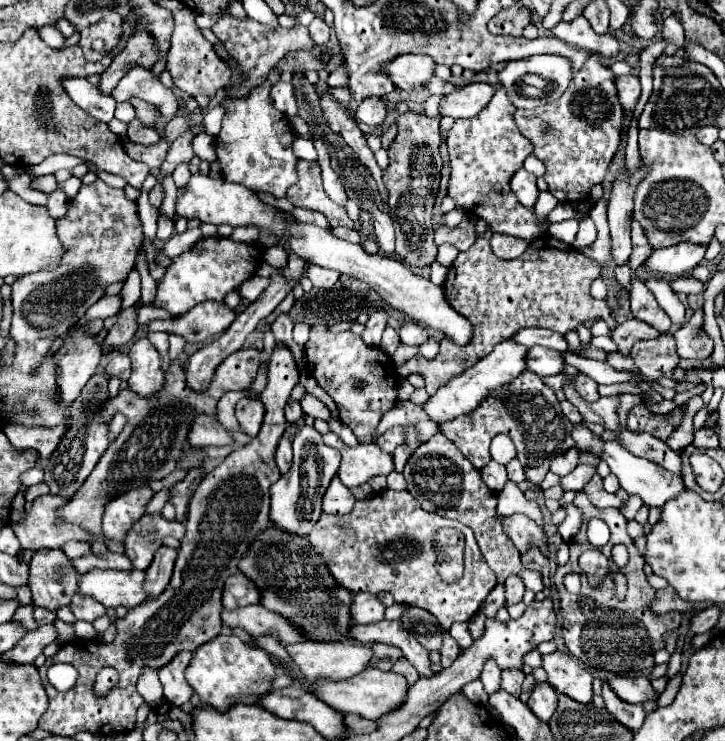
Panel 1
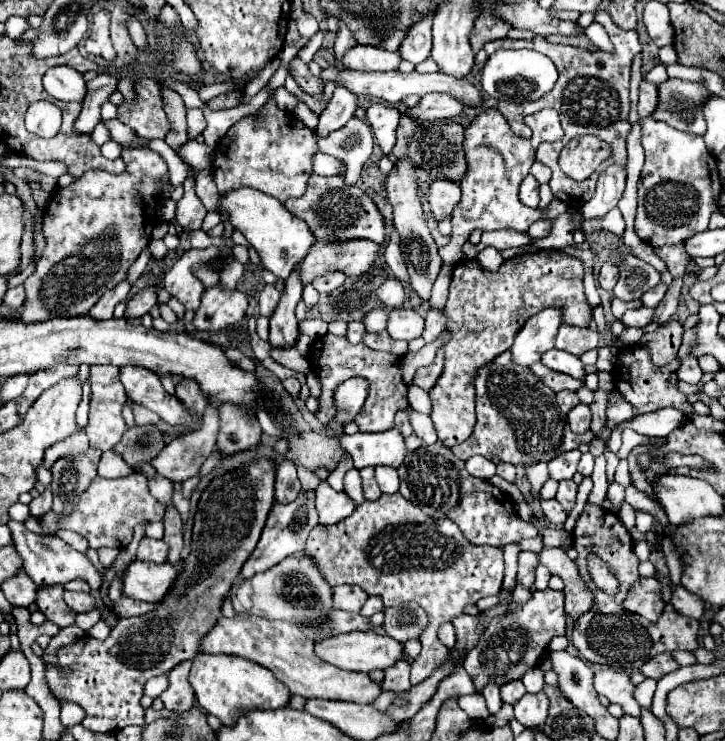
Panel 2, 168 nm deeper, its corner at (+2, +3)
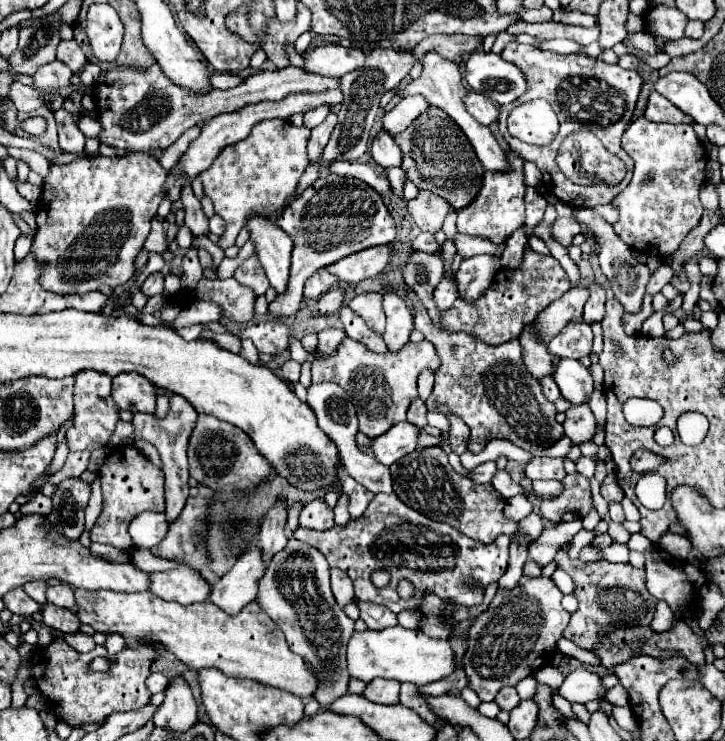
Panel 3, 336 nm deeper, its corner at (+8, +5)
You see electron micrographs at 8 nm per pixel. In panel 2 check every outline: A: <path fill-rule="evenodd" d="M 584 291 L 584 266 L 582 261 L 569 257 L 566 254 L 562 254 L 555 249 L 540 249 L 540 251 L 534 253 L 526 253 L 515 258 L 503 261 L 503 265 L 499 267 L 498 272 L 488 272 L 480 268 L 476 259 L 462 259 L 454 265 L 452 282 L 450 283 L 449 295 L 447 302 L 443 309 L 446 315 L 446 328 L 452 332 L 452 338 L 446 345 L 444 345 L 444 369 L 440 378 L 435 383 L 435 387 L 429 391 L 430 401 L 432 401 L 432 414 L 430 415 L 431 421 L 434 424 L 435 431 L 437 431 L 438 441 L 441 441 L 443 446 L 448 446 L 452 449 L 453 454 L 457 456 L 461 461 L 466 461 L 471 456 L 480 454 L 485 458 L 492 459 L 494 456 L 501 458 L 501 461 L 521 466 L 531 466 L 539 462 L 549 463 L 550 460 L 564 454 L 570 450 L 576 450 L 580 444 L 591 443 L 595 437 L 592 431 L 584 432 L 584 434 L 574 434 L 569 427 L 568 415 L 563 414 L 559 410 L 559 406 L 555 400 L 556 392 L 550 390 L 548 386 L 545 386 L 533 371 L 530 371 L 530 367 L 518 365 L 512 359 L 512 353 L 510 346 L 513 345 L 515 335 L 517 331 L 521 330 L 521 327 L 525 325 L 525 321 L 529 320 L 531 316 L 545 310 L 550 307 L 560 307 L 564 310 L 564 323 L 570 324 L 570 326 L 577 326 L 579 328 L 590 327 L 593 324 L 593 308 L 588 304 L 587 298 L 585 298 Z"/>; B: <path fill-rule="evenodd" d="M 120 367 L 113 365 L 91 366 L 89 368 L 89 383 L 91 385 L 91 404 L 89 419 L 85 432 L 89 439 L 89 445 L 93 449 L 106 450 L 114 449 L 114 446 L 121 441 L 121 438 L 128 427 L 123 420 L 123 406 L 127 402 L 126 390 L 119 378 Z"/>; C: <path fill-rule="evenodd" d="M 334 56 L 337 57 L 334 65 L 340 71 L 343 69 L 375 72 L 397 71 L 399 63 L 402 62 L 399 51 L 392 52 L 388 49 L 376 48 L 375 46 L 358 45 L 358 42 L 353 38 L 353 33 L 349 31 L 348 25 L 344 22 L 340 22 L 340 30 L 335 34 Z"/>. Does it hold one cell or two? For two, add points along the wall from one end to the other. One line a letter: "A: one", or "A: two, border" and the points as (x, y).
A: two, border (510, 350), (499, 353), (474, 374), (475, 422), (471, 433), (451, 448)
B: one
C: two, border (357, 45), (352, 45), (338, 59), (344, 68)

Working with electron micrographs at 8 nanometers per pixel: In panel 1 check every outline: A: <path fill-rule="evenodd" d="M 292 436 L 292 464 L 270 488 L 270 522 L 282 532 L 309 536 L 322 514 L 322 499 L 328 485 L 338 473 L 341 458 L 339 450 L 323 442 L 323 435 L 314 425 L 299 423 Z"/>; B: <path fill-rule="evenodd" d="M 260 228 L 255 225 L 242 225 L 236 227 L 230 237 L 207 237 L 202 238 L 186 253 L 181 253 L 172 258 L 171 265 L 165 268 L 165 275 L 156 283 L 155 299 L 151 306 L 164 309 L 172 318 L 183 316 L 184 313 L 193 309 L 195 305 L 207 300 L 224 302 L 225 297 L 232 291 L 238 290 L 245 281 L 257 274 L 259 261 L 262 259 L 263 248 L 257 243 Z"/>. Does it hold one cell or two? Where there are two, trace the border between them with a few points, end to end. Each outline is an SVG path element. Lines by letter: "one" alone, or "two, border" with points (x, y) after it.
A: one
B: two, border (230, 238), (242, 242), (256, 242)

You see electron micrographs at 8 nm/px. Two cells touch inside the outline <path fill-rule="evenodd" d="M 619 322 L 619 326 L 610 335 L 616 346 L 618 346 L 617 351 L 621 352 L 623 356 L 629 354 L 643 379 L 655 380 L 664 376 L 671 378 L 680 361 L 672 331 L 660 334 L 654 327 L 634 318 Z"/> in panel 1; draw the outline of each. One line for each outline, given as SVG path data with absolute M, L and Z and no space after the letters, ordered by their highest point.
M634 318L619 322L619 326L612 331L610 337L618 346L617 351L621 352L623 356L628 355L636 341L653 339L660 335L659 331L655 330L654 327Z
M672 331L669 333L663 333L653 339L642 339L636 341L628 353L629 357L633 360L633 363L639 369L643 379L655 380L659 377L672 377L674 369L678 367L680 357L676 351L676 343L673 337Z

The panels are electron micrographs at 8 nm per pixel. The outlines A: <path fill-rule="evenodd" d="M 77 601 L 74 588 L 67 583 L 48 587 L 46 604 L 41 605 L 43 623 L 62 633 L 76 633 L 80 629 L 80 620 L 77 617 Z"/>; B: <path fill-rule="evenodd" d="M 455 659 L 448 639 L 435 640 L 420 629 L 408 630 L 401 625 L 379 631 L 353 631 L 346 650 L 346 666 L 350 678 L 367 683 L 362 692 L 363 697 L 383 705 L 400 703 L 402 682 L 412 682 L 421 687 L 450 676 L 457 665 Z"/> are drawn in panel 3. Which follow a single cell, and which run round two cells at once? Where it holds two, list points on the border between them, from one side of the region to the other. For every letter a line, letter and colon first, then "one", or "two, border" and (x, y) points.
A: two, border (46, 602), (61, 607), (75, 610)
B: two, border (400, 682), (391, 678), (374, 677), (367, 683)

